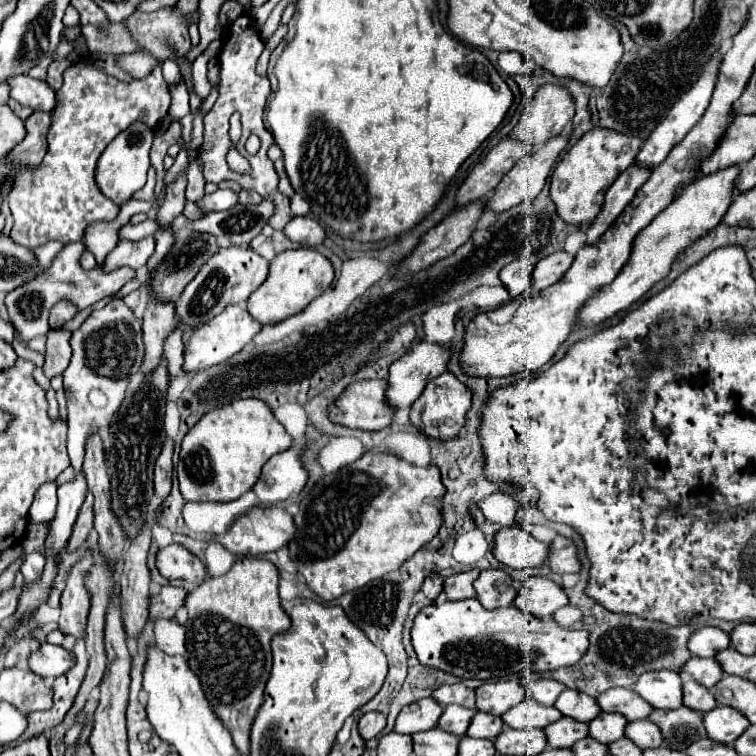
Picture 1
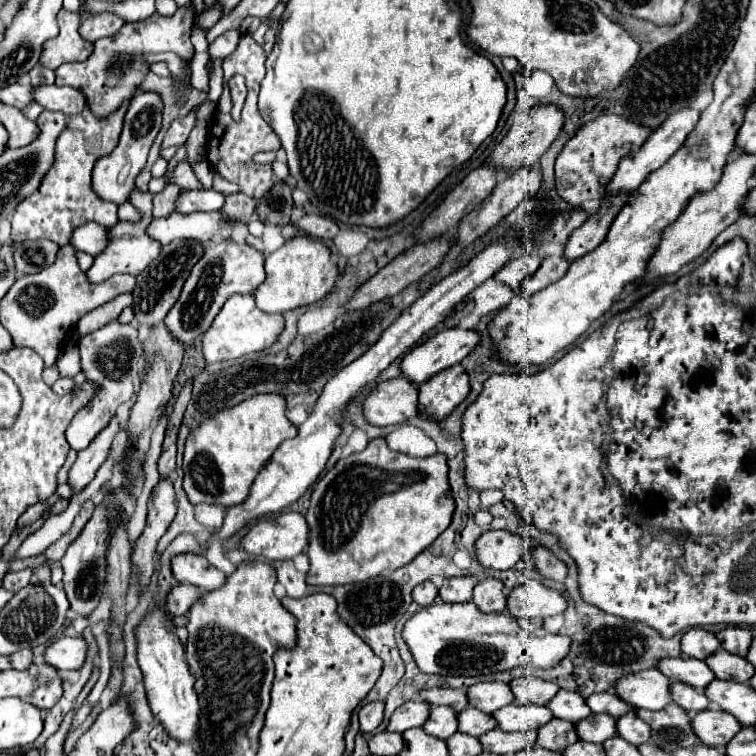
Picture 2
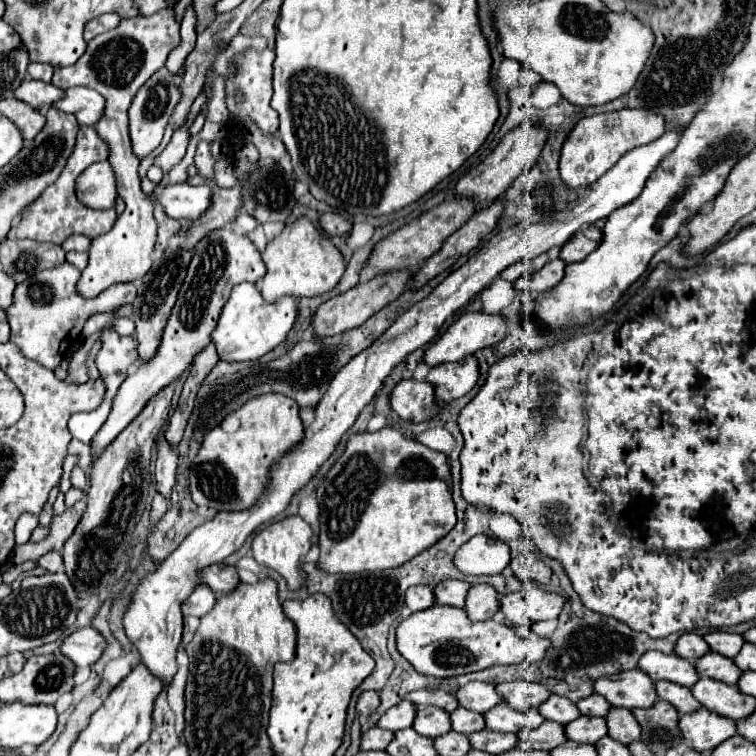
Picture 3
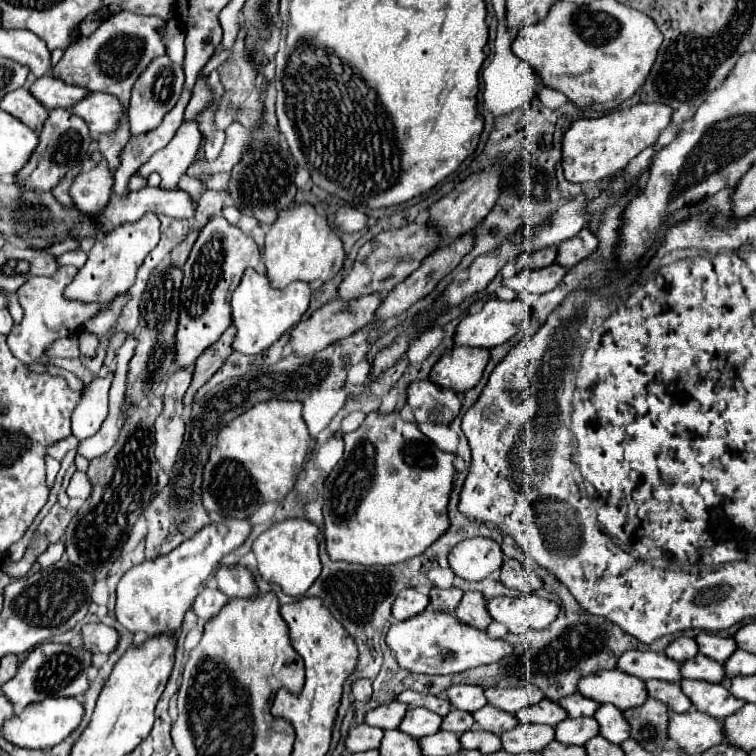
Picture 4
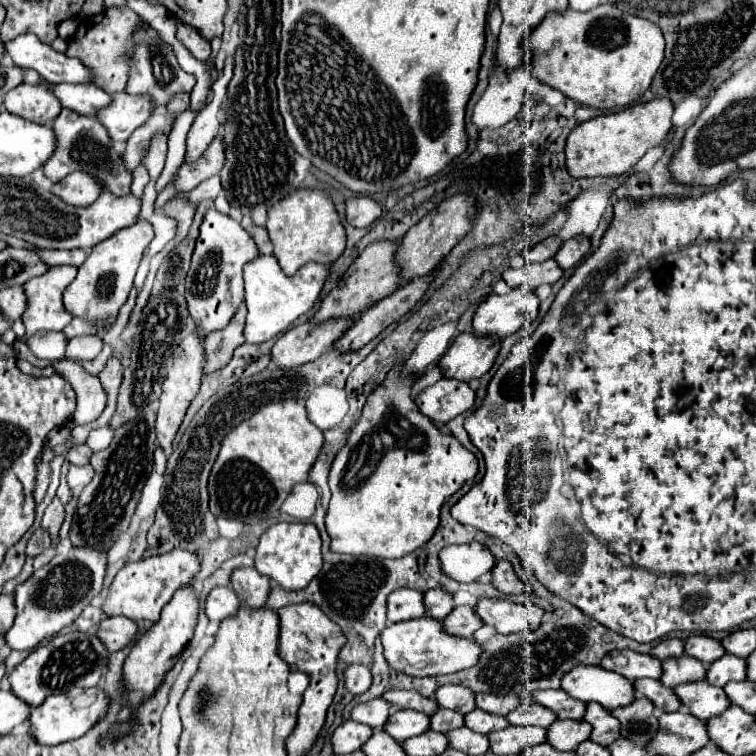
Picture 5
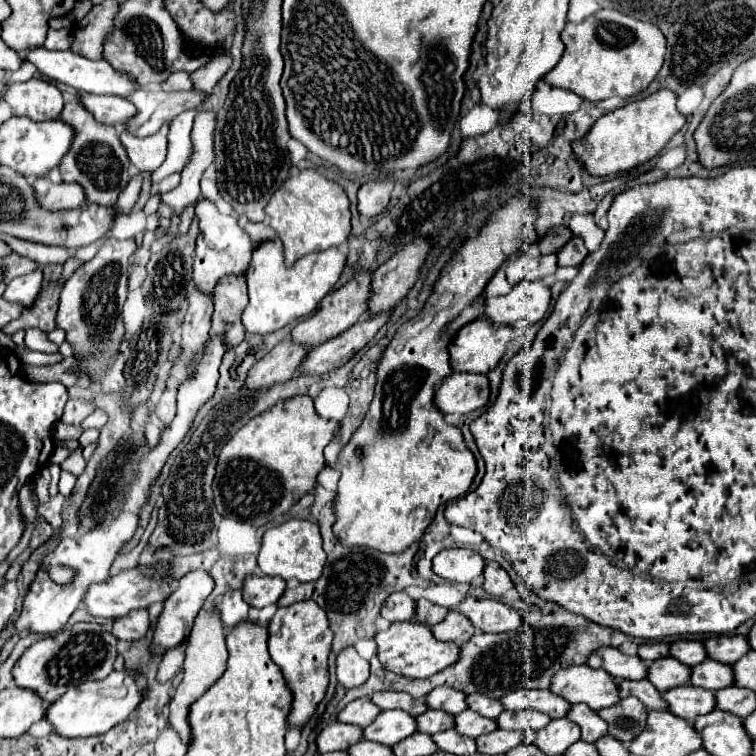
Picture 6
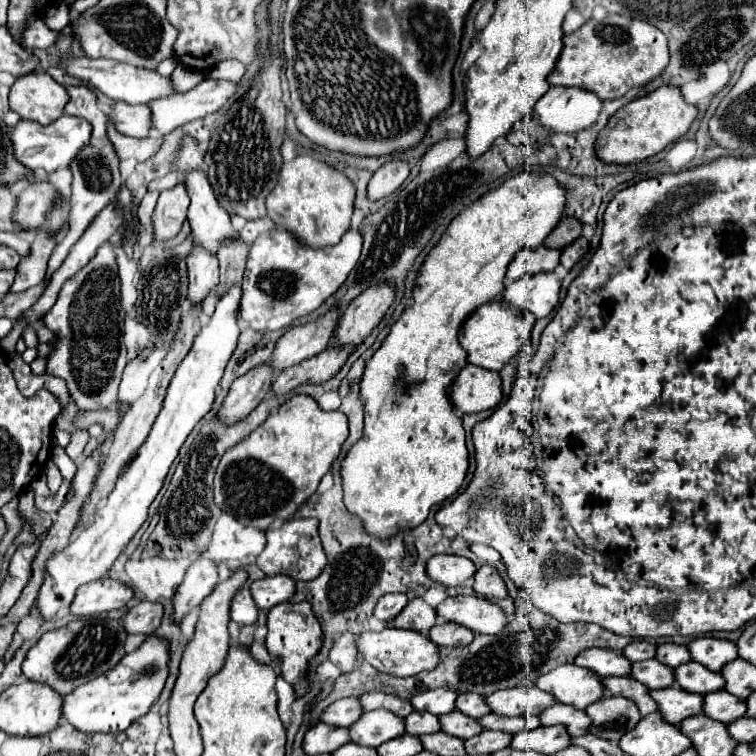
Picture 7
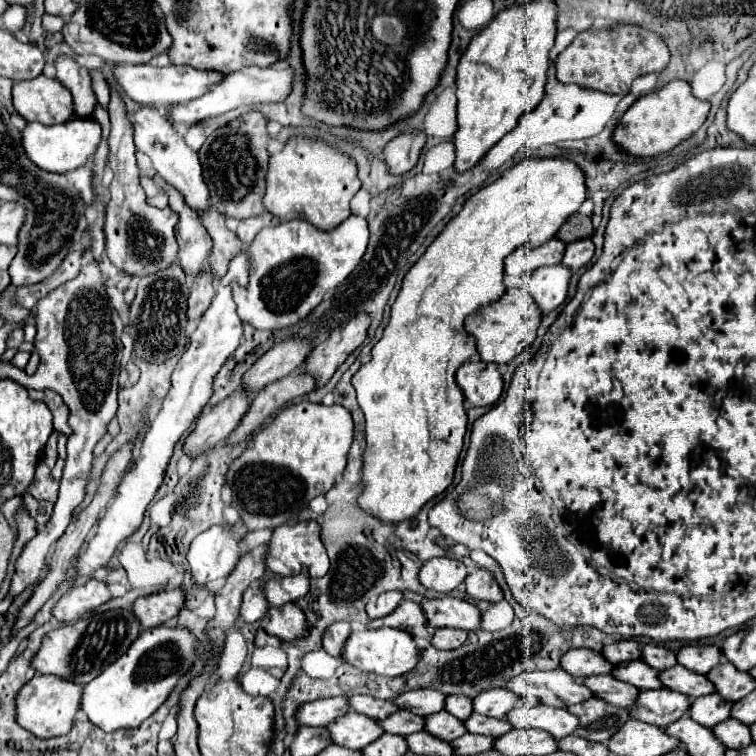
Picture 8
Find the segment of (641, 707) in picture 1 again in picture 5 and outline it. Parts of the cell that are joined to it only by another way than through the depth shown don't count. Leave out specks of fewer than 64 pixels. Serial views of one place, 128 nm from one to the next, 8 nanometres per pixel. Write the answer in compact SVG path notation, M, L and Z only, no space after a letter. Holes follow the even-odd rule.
M532 690L528 692L532 702L548 706L558 714L558 718L572 718L582 720L586 714L586 702L572 698L564 690Z

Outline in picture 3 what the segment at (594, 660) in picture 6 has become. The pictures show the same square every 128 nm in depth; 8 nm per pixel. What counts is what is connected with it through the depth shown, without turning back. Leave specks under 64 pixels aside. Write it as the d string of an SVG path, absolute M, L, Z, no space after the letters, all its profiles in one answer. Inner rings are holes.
M646 652L642 656L640 670L648 672L654 682L670 680L670 682L678 682L678 684L688 686L688 688L692 688L700 680L696 666L692 662L676 656L676 654Z

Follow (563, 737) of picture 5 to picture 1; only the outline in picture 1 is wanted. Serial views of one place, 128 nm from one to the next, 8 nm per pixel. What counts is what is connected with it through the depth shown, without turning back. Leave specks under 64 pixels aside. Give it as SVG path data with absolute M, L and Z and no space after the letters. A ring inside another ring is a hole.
M602 712L598 718L594 718L588 728L590 728L590 736L602 744L612 744L616 740L620 740L626 732L626 718L622 718L622 714L608 714Z

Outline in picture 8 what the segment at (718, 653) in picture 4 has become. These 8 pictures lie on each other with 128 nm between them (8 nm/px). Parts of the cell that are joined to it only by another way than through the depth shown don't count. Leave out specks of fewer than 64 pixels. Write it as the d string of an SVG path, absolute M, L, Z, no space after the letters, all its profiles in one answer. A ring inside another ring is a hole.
M646 644L642 648L642 660L650 666L654 666L656 670L666 670L666 668L672 668L678 660L676 660L676 654L662 648L662 646L656 646L656 644Z

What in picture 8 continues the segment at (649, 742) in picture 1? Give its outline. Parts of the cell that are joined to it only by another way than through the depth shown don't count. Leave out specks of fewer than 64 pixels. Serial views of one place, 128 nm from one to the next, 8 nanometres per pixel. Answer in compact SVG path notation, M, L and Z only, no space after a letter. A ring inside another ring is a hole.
M538 704L534 708L516 706L508 714L508 722L514 728L546 730L546 732L554 734L554 738L558 738L558 740L568 734L574 734L578 728L578 718L572 712L568 712L566 708L552 708L546 704Z

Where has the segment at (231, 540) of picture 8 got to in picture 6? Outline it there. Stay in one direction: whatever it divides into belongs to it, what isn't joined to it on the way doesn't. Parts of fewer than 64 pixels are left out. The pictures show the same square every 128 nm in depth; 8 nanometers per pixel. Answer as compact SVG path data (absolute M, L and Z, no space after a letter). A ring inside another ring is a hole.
M202 570L188 572L186 576L182 576L178 580L178 590L172 592L170 598L164 602L164 610L162 610L162 614L158 618L156 628L154 628L154 638L150 642L150 654L152 656L162 656L170 648L174 648L174 646L178 646L178 644L182 644L186 640L186 636L192 630L194 620L196 620L198 612L202 610L204 600L208 598L208 594L212 592L212 588L214 588L212 578L206 572L202 572Z

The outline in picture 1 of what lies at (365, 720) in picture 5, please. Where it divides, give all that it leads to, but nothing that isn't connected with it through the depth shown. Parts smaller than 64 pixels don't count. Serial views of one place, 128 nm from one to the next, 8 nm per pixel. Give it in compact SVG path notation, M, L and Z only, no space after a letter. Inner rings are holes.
M422 698L418 702L412 702L402 708L402 712L396 718L394 732L398 734L416 734L424 730L432 730L438 726L438 720L442 716L442 706L434 698Z

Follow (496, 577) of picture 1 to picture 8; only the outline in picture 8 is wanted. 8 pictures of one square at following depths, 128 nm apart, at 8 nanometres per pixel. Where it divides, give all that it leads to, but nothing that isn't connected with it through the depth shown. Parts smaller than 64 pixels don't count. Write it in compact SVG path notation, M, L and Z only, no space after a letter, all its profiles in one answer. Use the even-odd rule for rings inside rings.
M436 628L434 636L432 636L432 646L442 648L442 650L454 650L458 646L462 646L468 638L466 630L458 630L458 628Z

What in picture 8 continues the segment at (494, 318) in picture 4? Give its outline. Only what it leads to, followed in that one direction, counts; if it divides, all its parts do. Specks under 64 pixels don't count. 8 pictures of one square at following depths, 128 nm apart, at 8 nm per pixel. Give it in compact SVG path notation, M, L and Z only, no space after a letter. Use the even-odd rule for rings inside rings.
M556 264L556 266L542 266L528 276L522 276L522 288L534 298L542 314L552 312L558 308L568 294L568 282L570 282L572 272L566 270L566 266Z

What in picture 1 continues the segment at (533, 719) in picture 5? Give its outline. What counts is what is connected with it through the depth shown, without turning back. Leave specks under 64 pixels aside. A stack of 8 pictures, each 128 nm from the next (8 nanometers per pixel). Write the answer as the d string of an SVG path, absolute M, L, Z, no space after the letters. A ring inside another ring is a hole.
M566 688L562 696L558 696L558 702L554 706L564 716L570 716L578 722L592 722L602 712L596 698L582 694L578 690L570 690L570 688Z

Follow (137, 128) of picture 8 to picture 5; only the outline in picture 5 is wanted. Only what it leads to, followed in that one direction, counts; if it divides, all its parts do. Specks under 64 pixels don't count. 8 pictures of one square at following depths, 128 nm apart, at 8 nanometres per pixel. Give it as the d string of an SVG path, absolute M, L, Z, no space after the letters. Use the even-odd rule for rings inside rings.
M52 84L50 90L58 98L62 108L86 116L94 116L96 110L110 102L110 94L106 94L94 84ZM208 210L200 226L200 236L192 254L192 266L186 276L186 302L194 322L194 330L200 338L206 338L214 330L224 330L238 306L244 300L242 266L258 258L258 248L252 236L232 218L218 210Z

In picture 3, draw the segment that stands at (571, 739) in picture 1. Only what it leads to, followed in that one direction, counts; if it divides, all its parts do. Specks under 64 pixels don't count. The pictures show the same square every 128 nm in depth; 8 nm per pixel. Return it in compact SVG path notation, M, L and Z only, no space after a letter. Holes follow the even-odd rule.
M546 720L542 722L542 726L534 728L534 730L526 730L520 734L520 740L526 740L530 748L536 748L536 750L552 750L560 744L564 744L568 738L566 738L566 732L564 732L564 726L558 724L558 722L552 722L552 720Z

